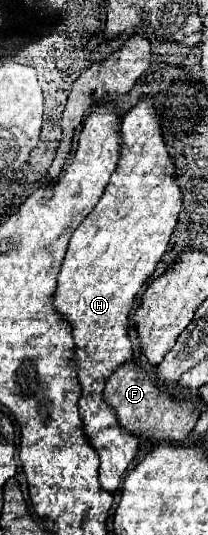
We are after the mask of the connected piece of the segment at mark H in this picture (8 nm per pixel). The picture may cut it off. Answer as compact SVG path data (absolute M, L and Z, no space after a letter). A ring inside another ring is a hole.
M146 99L128 111L128 115L120 125L120 137L122 145L118 165L110 177L110 183L102 199L74 231L52 297L52 307L72 327L72 339L76 343L74 365L78 369L78 381L82 385L82 397L78 401L80 419L84 423L84 435L100 455L100 485L108 493L116 493L116 489L120 487L124 473L138 451L138 437L124 433L120 429L116 415L112 413L112 409L108 409L108 405L102 399L102 389L106 379L116 371L116 367L132 359L132 343L128 339L128 315L134 305L136 293L142 289L144 281L154 273L156 263L166 253L166 245L170 241L182 205L182 191L174 181L174 163L168 157L166 145L162 141L158 115L154 107L148 107Z

